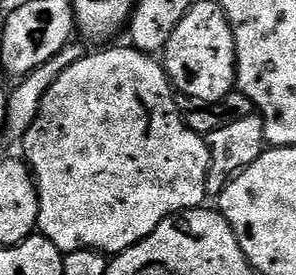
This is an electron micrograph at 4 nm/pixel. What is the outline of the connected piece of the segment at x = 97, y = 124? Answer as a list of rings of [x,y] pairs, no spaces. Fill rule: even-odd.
[[[130,44],[124,46],[112,45],[110,48],[99,48],[96,54],[84,53],[77,64],[69,64],[57,80],[53,80],[53,88],[45,92],[45,100],[41,100],[41,108],[37,112],[37,120],[33,120],[33,128],[23,137],[21,149],[22,157],[32,174],[35,175],[35,187],[39,193],[39,225],[38,233],[47,238],[55,247],[63,251],[64,255],[72,254],[78,250],[97,250],[100,254],[114,256],[133,248],[138,242],[143,242],[145,236],[149,236],[165,220],[174,214],[180,214],[182,210],[198,210],[208,201],[207,173],[211,163],[211,153],[207,147],[206,137],[193,132],[187,127],[187,119],[184,111],[179,111],[175,103],[176,91],[167,79],[167,72],[163,68],[162,61],[158,57],[144,54],[142,50],[136,50]]]

